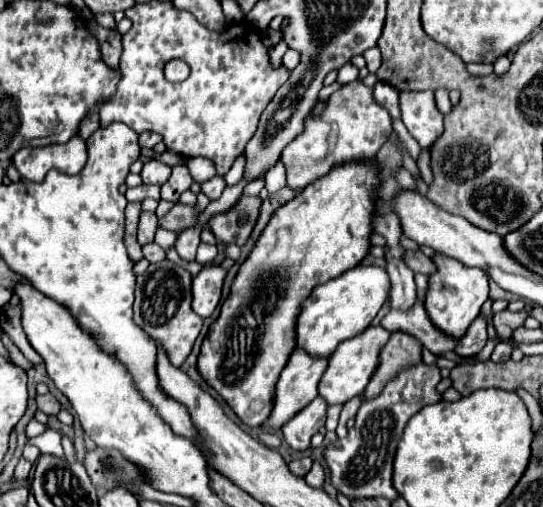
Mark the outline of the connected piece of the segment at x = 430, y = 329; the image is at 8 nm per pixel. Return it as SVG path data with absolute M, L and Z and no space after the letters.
M417 303L409 311L389 311L381 319L381 327L385 327L389 333L403 331L403 333L409 333L409 335L417 337L423 343L423 347L427 347L431 353L451 351L459 341L459 339L447 337L445 333L441 333L433 325L421 303Z

